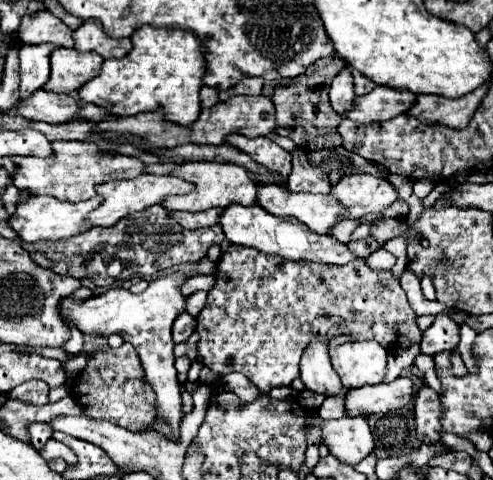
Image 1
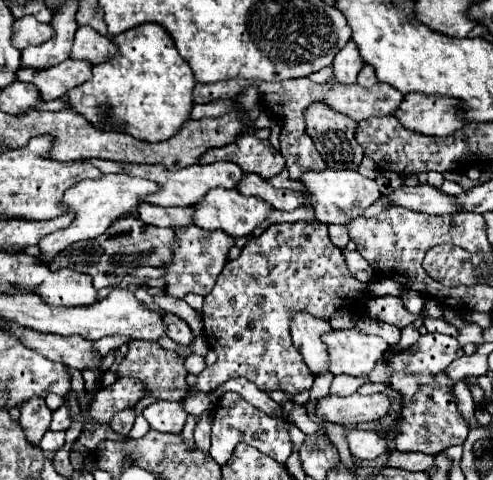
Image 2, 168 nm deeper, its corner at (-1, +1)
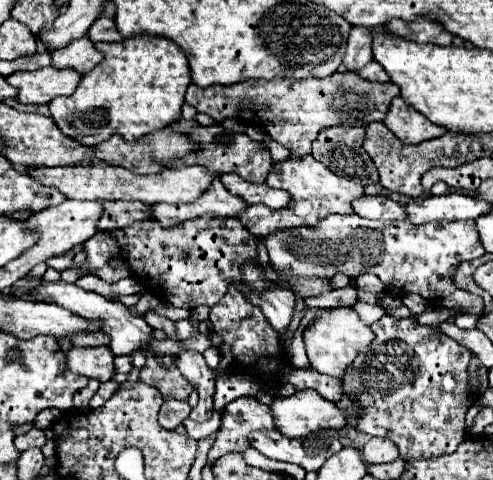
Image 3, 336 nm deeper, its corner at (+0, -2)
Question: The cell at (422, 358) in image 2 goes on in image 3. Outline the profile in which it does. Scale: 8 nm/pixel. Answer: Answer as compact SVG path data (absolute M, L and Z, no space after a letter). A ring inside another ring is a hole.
M383 316L371 326L371 330L375 332L375 340L369 344L369 350L365 350L365 356L361 354L343 378L345 394L355 398L363 408L357 428L369 436L395 442L403 460L437 458L457 450L457 446L465 440L465 412L477 402L477 394L471 394L467 386L471 352L453 338L445 336L439 328L419 326L411 318Z

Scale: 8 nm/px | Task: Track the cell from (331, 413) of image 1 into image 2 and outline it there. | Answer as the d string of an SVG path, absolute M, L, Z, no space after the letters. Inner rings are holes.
M408 325L401 330L401 338L399 341L399 346L401 349L406 349L413 345L420 338L420 333L412 325Z

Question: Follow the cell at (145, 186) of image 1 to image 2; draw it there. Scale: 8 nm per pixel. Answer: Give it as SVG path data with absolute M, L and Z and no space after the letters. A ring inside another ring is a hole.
M126 173L102 175L98 179L92 179L92 181L90 179L88 181L80 181L78 185L68 189L64 199L62 199L62 205L68 207L70 211L74 211L74 219L72 219L70 227L62 229L62 231L56 231L52 235L46 235L46 239L42 239L38 243L38 249L40 249L38 263L48 263L54 255L58 255L58 251L64 251L66 247L70 247L76 241L94 239L94 237L102 235L116 219L136 211L138 203L146 195L150 195L150 193L154 193L158 189L160 189L158 183L152 183L148 179L138 179L138 177L132 177L132 175L126 175Z

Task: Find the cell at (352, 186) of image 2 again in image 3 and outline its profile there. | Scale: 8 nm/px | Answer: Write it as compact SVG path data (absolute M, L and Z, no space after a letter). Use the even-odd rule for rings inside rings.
M305 156L303 160L283 160L279 166L271 168L265 184L287 190L291 194L291 202L285 210L277 210L277 212L269 210L267 206L249 206L249 210L241 214L239 220L257 238L265 238L273 232L281 232L297 226L315 226L329 214L353 214L353 206L351 206L353 200L365 194L365 188L359 182L333 174L313 156Z

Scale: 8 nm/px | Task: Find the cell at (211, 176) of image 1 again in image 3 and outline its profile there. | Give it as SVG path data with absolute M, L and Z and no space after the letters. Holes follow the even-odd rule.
M107 162L91 164L91 166L65 166L65 168L35 168L31 172L41 184L57 186L67 198L75 200L139 200L149 206L153 204L189 204L197 200L215 178L221 178L221 174L207 170L205 166L187 166L187 168L169 168L163 170L163 174L151 174L151 176L139 176L133 174L121 166L111 166Z

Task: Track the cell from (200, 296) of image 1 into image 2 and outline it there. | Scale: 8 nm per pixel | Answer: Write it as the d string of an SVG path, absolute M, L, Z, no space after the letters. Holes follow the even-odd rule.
M166 293L156 295L154 301L156 301L156 303L158 303L166 313L172 313L172 315L180 317L182 321L186 321L188 327L192 329L192 333L194 333L196 337L202 335L202 319L200 319L200 315L198 315L198 313L196 313L196 311L194 311L186 301L174 299L174 297L166 295Z

